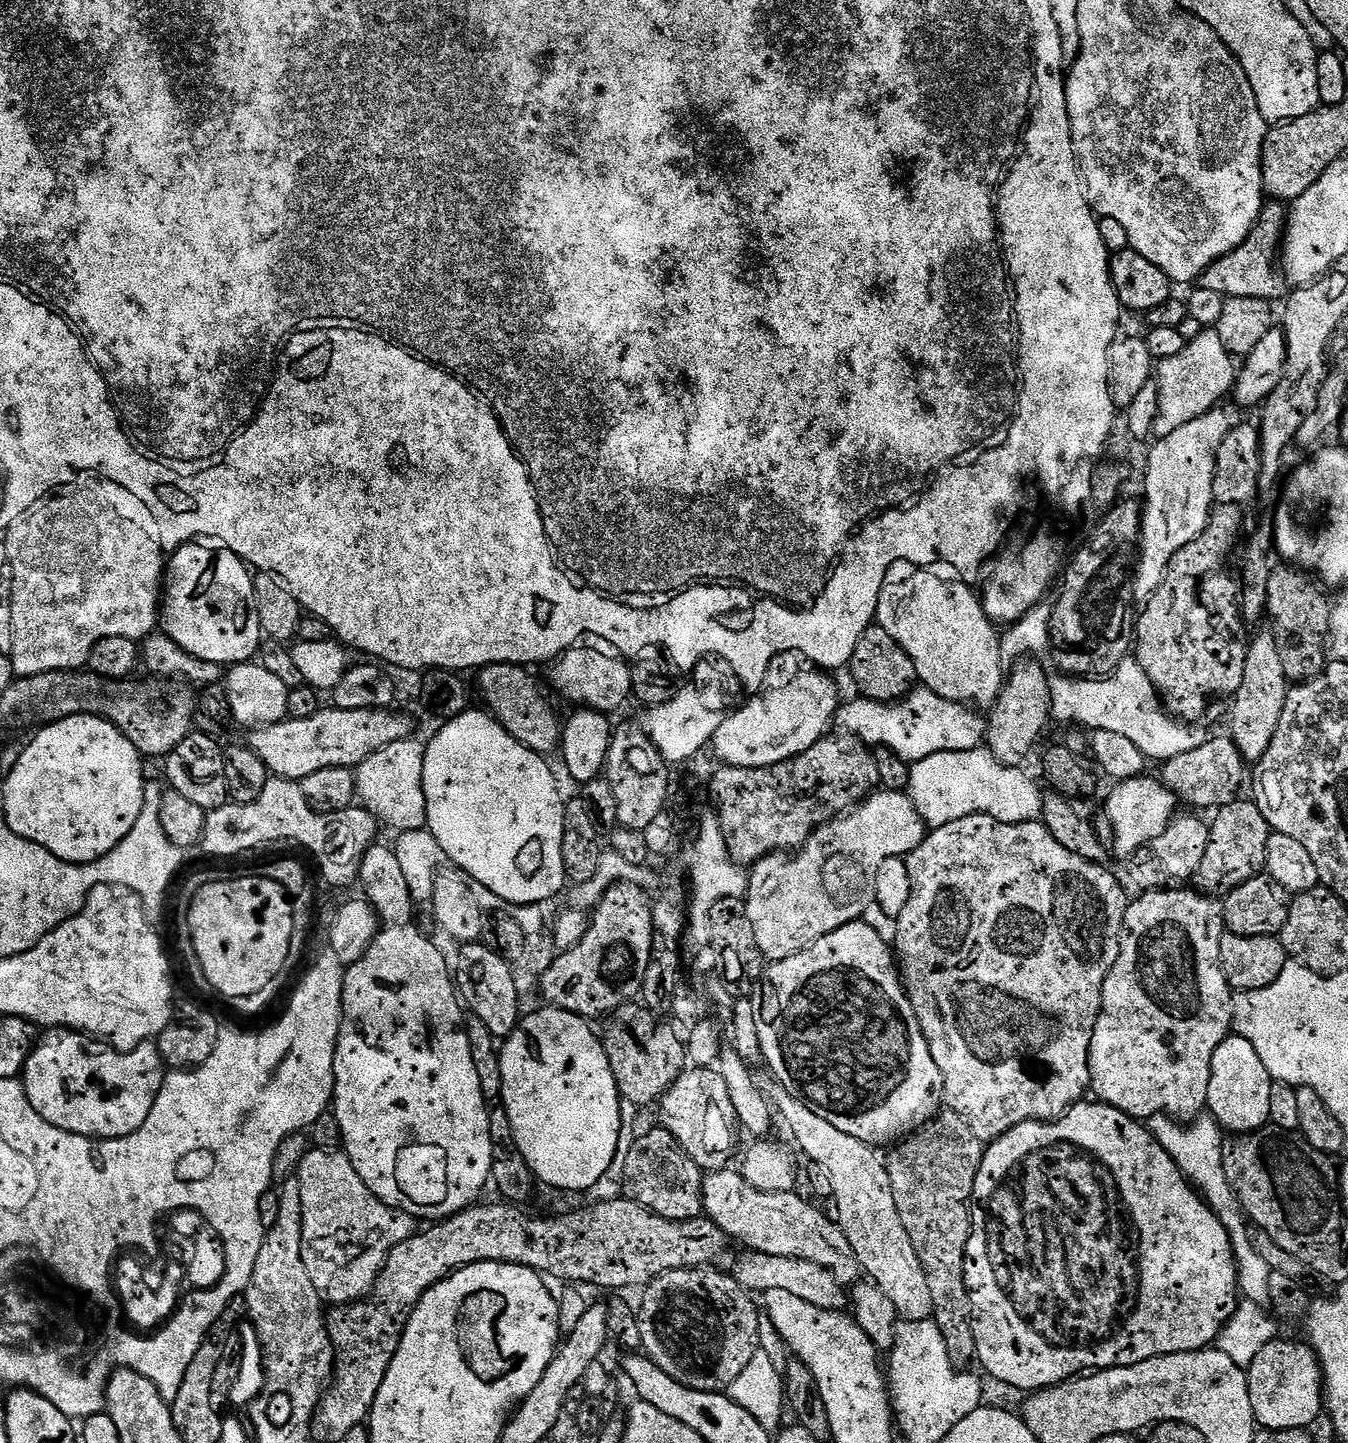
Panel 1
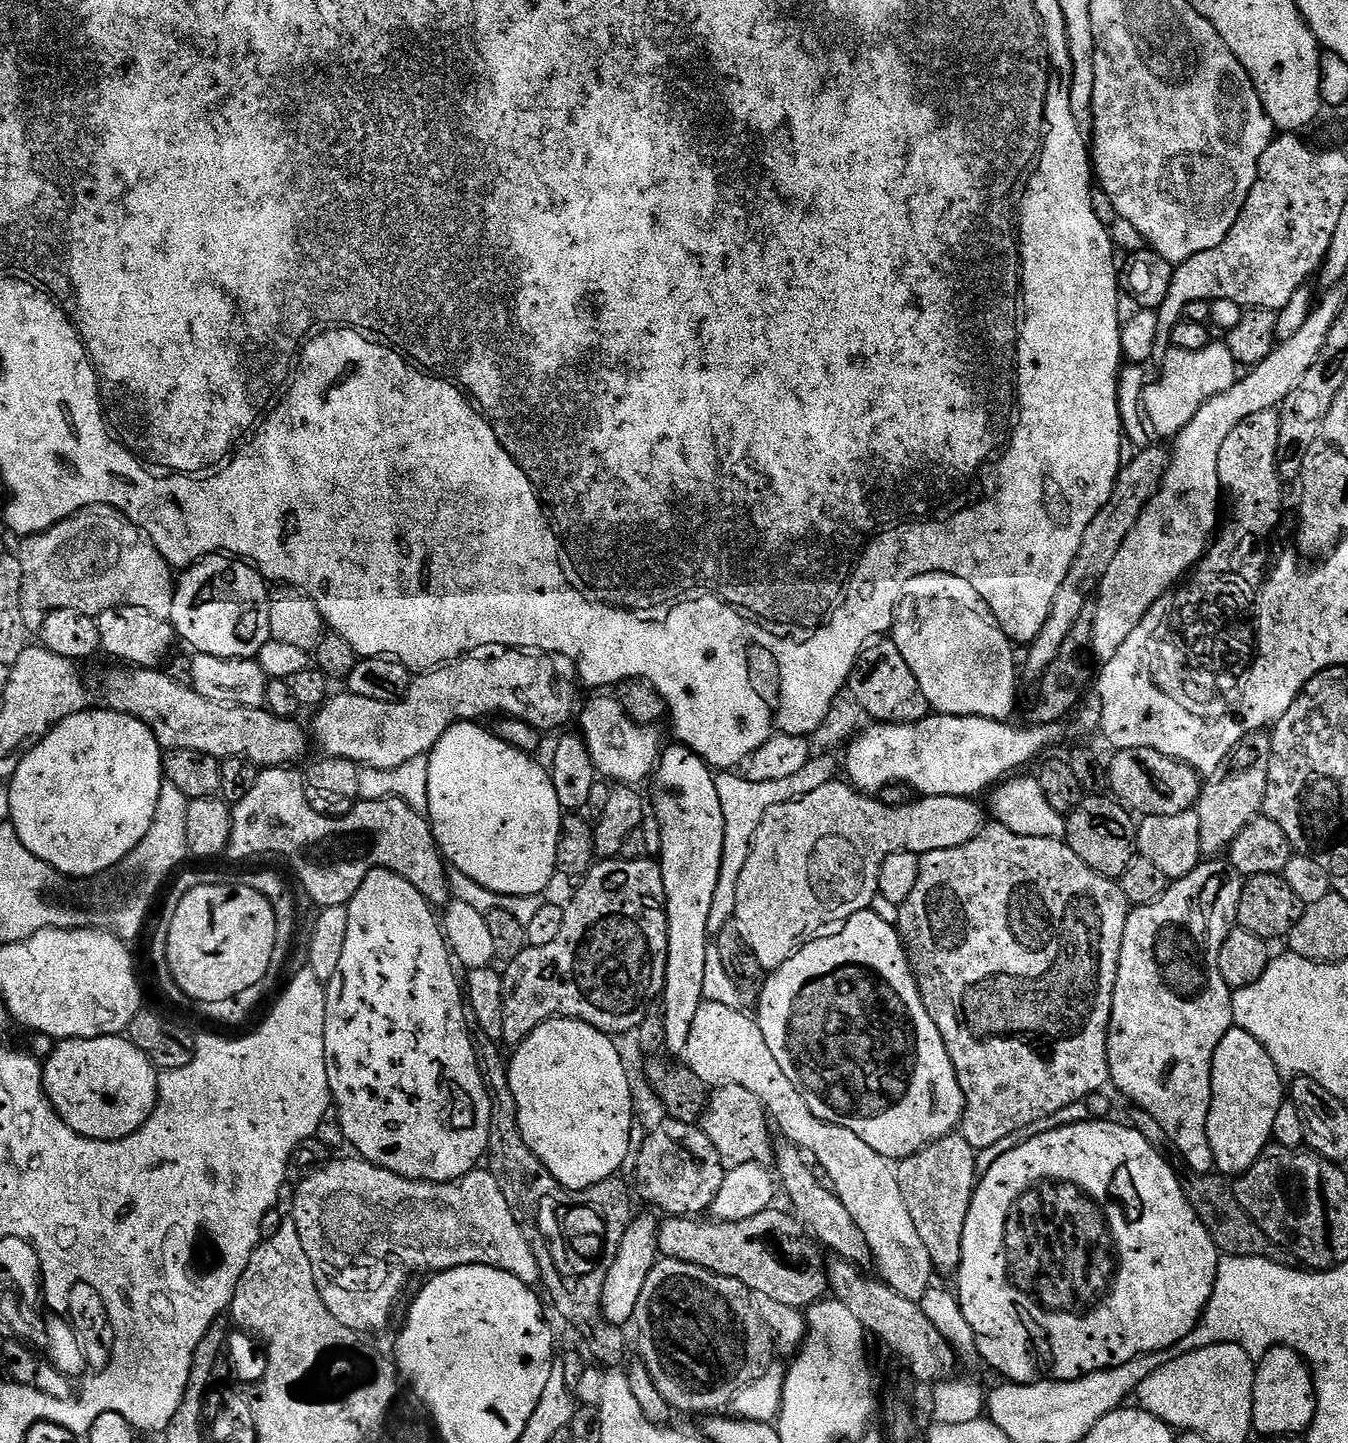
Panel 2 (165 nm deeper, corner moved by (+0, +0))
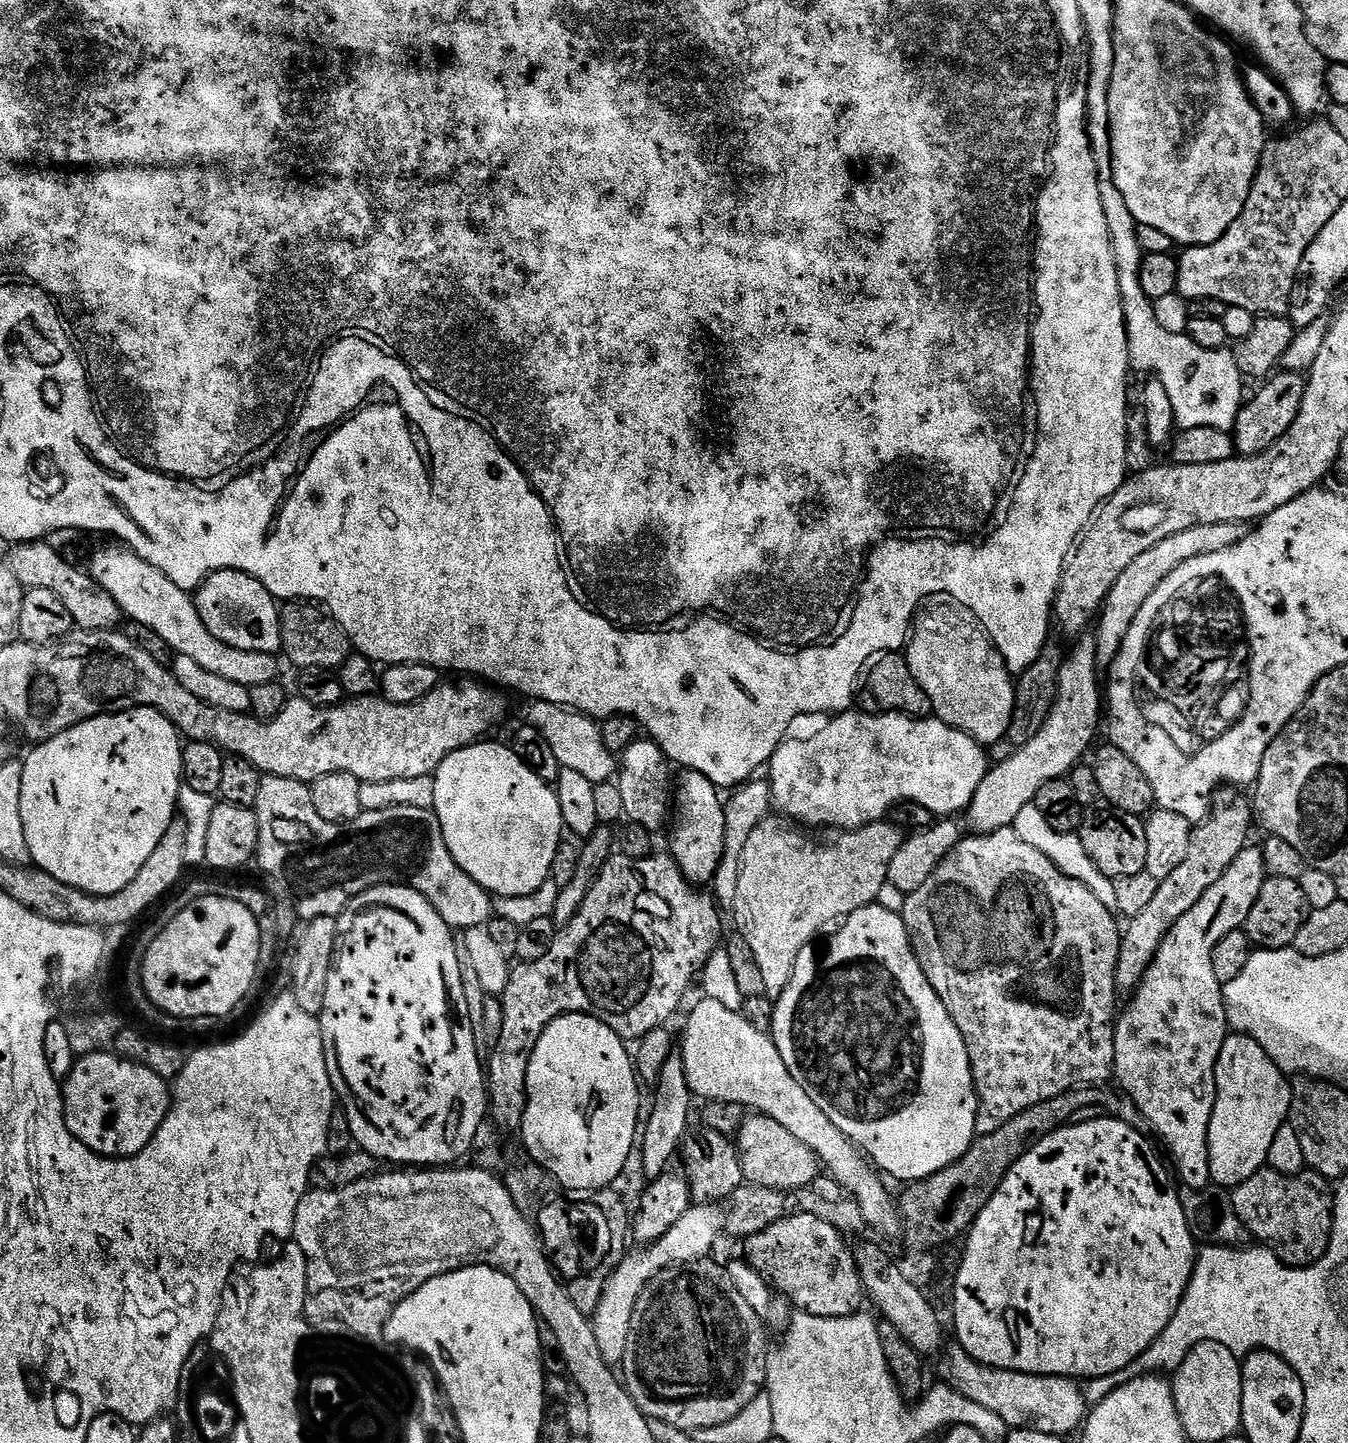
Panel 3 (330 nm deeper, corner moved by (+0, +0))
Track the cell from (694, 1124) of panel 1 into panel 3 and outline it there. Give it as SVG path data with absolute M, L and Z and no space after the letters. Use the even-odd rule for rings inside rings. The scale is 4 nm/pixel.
M748 1114L739 1132L734 1136L736 1152L740 1155L740 1165L745 1181L749 1184L766 1186L766 1190L798 1190L809 1187L818 1175L818 1161L814 1153L786 1126L774 1122L774 1118L759 1114Z

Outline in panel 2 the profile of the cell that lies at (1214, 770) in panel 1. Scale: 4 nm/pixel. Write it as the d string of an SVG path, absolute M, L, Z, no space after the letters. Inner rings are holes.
M1121 748L1111 753L1112 761L1106 764L1106 784L1111 795L1119 800L1129 812L1137 817L1169 816L1170 814L1182 814L1191 812L1196 807L1196 800L1200 797L1202 777L1199 772L1189 764L1183 764L1181 760L1174 760L1169 756L1158 754L1158 750L1149 748Z

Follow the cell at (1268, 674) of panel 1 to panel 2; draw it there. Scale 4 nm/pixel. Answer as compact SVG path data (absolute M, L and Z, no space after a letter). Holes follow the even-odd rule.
M1267 731L1250 732L1239 737L1233 752L1220 757L1218 770L1203 781L1194 811L1198 814L1198 842L1205 857L1216 858L1230 848L1244 827L1261 815L1266 798L1266 782L1270 770L1272 737Z

